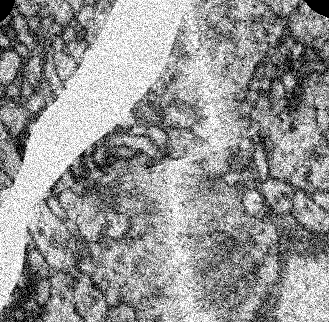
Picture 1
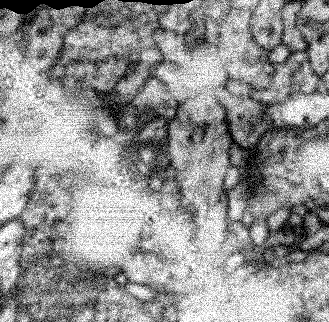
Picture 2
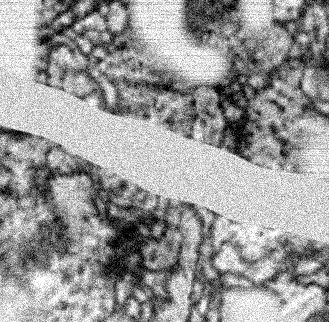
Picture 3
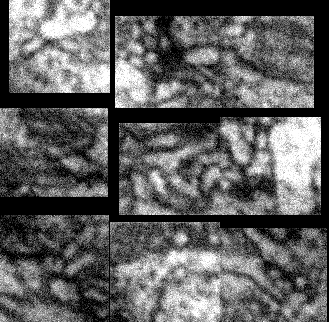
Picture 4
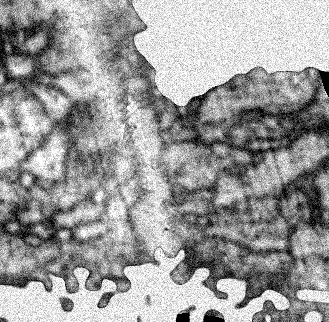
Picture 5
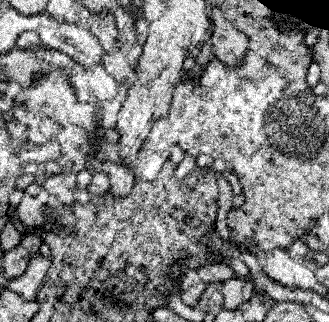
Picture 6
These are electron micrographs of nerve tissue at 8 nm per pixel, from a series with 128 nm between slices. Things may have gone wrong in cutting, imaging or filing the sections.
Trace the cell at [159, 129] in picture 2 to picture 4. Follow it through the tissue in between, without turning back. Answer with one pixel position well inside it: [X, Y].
[252, 303]

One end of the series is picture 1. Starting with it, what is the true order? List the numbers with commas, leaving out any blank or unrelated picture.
1, 3, 6, 5, 4, 2

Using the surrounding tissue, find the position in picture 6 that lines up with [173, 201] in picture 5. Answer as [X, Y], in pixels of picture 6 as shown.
[128, 83]

